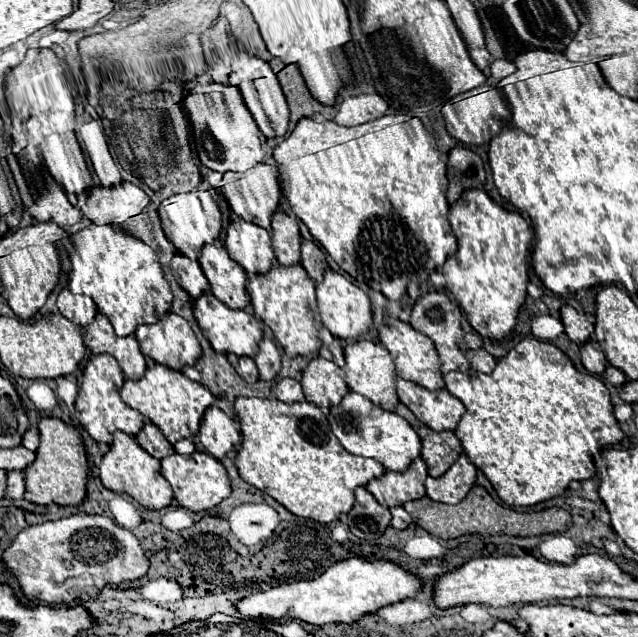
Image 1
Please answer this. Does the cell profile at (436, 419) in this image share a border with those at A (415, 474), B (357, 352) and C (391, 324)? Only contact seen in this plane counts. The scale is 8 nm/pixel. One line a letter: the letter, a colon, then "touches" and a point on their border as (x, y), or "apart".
A: apart
B: touches (396, 390)
C: touches (420, 384)

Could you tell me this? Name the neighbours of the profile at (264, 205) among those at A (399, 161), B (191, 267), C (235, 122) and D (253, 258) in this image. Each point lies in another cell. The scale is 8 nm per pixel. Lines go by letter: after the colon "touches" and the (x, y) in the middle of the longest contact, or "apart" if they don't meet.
A: touches (279, 175)
B: apart
C: touches (242, 171)
D: touches (252, 221)

